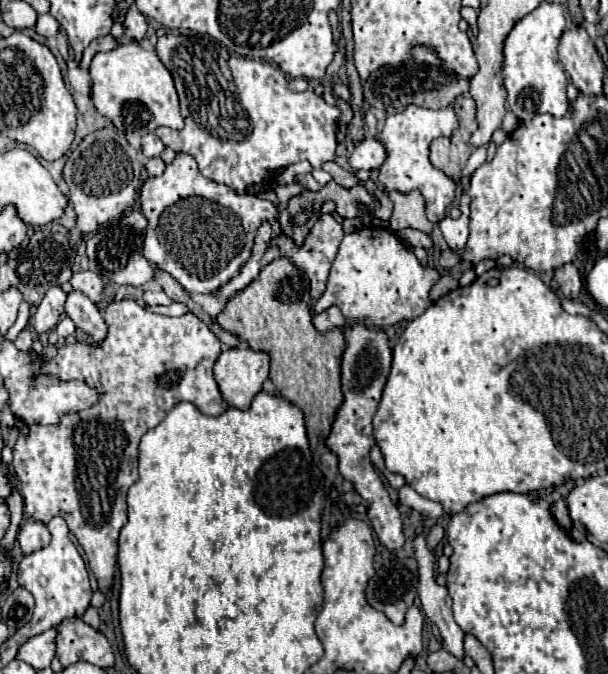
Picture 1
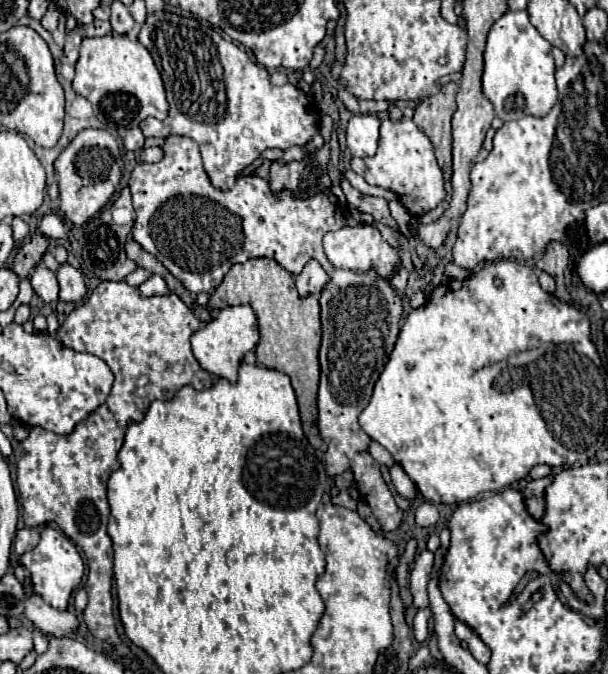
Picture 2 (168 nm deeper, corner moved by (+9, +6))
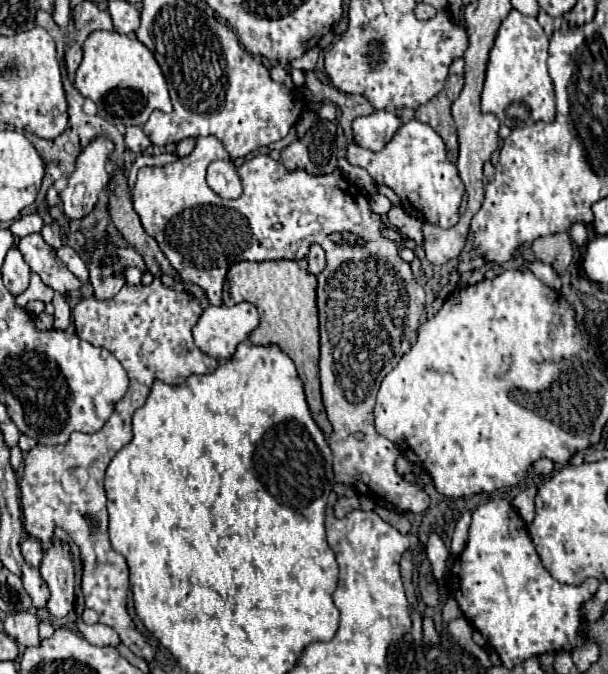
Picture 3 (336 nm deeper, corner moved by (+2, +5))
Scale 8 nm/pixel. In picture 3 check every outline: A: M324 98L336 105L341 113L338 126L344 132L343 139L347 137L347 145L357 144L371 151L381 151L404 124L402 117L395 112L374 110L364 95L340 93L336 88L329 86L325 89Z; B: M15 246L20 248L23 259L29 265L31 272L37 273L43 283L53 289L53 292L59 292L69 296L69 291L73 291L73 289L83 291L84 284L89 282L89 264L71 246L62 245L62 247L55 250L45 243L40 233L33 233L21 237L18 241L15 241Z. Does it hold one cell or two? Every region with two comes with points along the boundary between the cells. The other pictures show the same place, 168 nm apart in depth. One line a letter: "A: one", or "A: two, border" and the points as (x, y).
A: two, border (374, 110), (368, 114), (359, 115), (352, 121), (351, 129), (354, 143)
B: two, border (56, 250), (56, 256), (83, 284)

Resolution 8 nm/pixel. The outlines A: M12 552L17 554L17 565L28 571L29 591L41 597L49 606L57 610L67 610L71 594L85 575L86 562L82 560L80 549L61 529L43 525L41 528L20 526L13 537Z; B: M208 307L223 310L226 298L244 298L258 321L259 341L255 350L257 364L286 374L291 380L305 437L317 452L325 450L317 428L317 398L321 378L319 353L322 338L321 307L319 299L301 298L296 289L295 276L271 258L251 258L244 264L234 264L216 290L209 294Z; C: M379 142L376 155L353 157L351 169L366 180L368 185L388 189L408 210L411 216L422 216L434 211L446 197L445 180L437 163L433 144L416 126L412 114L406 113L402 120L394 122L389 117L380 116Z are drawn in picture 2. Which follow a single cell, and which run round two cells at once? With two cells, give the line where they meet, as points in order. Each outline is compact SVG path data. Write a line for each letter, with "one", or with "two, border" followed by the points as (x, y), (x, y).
A: two, border (39, 528), (37, 544), (18, 557)
B: one
C: one

